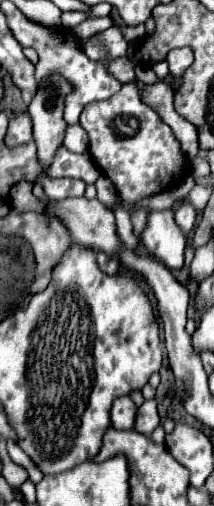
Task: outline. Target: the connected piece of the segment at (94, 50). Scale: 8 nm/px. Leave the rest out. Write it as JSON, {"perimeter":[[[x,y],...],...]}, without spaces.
{"perimeter":[[[117,27],[101,31],[83,43],[83,51],[95,61],[113,61],[125,57],[127,47],[129,45],[123,39],[123,35],[117,31]]]}

